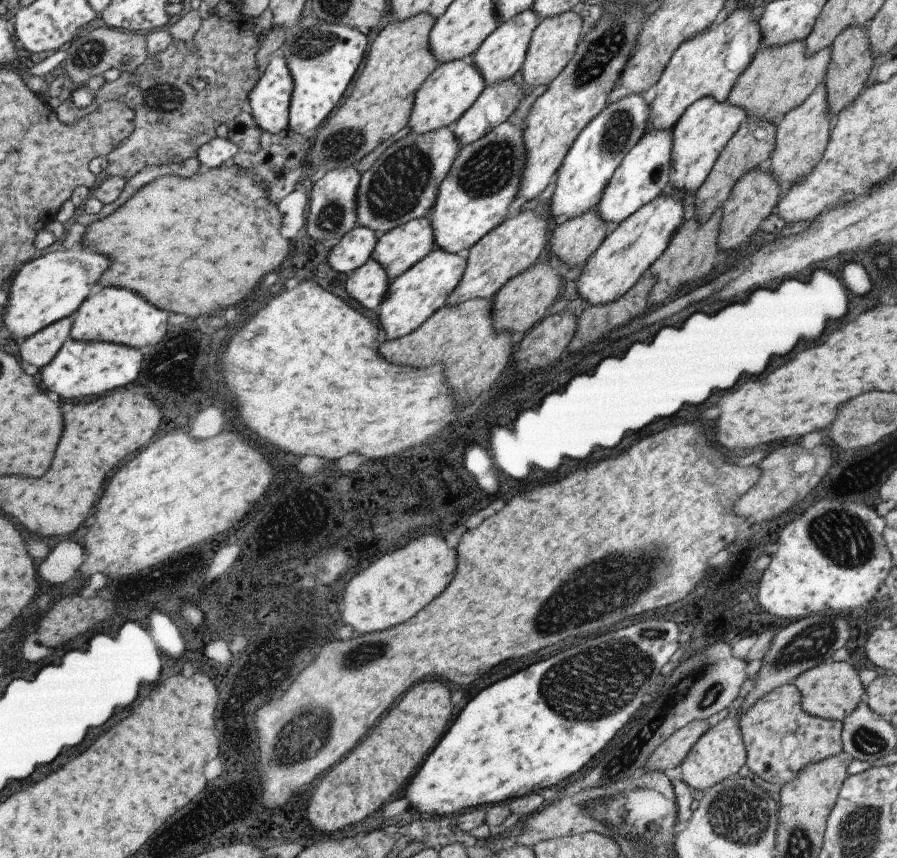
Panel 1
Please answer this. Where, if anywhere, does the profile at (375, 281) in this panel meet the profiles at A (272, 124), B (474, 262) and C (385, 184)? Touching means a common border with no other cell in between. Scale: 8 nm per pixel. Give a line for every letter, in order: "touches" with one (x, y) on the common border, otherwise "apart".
A: apart
B: apart
C: apart

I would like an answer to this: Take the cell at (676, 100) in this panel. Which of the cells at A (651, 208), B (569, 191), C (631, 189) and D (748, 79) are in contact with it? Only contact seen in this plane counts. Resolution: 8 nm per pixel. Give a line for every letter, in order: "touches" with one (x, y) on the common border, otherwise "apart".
A: apart
B: touches (647, 113)
C: touches (657, 128)
D: touches (739, 74)

